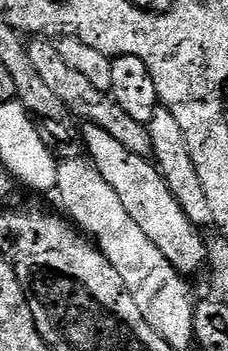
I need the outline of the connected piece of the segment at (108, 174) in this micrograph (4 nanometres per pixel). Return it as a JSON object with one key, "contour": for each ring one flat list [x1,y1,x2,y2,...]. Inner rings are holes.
{"contour":[[85,123,81,127,81,142,89,162,95,169,99,169,103,181,107,181,107,185,115,189,119,201,123,201,123,209,127,209,131,216,131,221,135,221,135,225,139,225,139,229,143,229,143,233,147,233,147,237,151,237,151,241,159,245,159,253,163,253,163,257,171,261,173,268,183,277,190,277,200,267,202,270,207,263,206,240,197,236,200,235,198,228,193,226,187,213,183,213,171,189,167,189,167,181,158,173,156,162,144,155,131,153,131,149,115,141,115,137,107,133,107,129,99,129,99,125,94,123]]}

